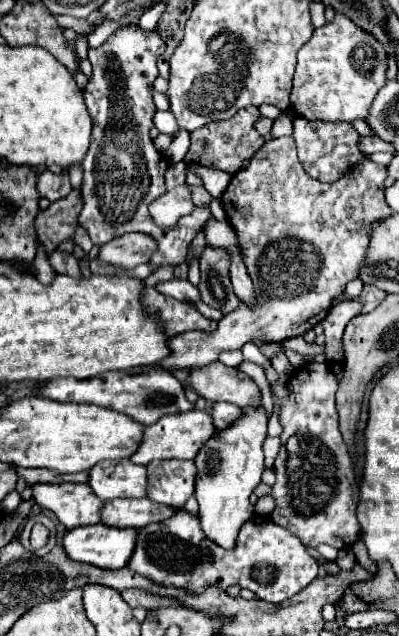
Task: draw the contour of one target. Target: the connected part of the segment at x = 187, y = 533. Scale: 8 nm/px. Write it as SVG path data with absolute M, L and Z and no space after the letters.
M177 509L175 515L163 523L149 523L137 529L137 545L127 567L157 585L177 587L193 595L201 595L209 587L227 589L239 585L269 603L281 603L293 597L305 589L319 571L317 561L295 535L275 527L275 523L269 523L261 515L243 523L235 549L223 549L207 539L199 517L185 509Z

